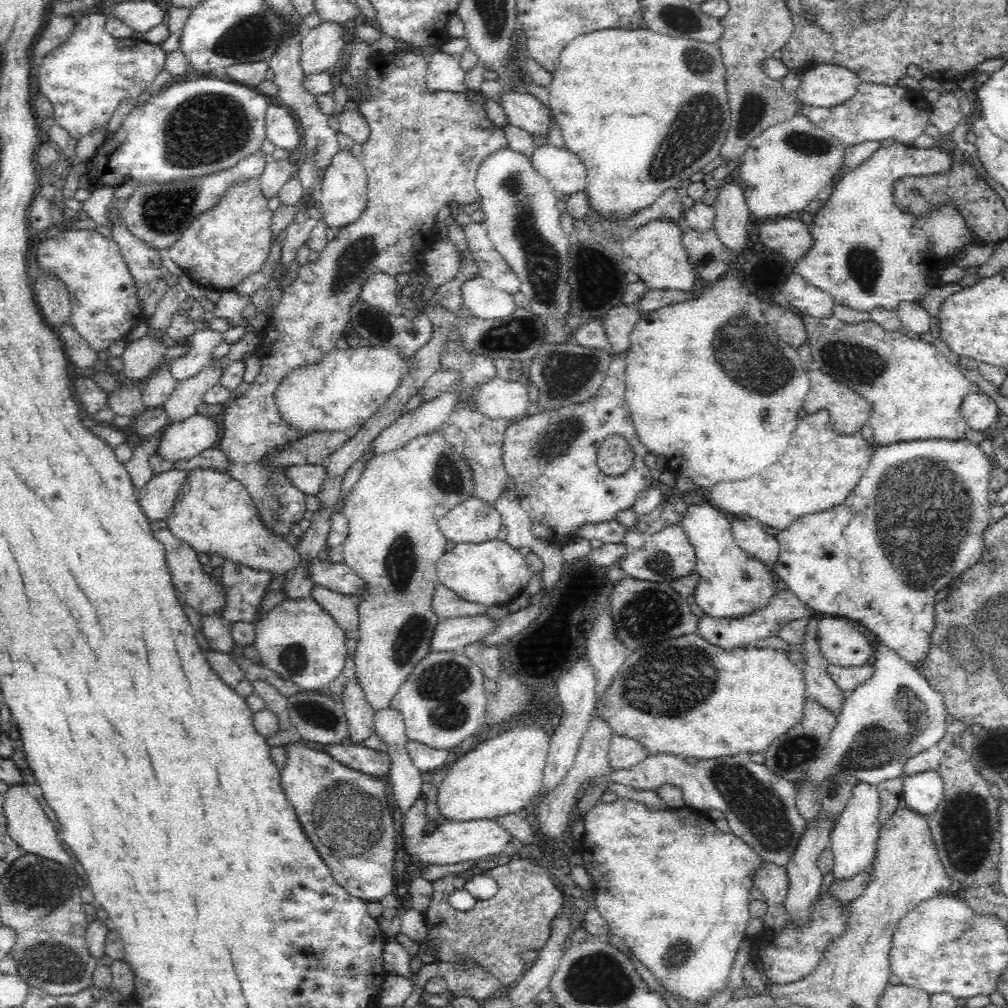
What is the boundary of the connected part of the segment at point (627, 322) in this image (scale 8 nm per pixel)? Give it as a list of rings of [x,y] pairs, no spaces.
[[[622,304],[614,307],[604,318],[601,325],[606,331],[611,355],[621,354],[630,346],[630,333],[637,325],[642,312],[633,305]]]

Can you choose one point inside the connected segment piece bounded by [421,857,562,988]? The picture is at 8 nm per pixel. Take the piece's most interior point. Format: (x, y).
(494, 934)

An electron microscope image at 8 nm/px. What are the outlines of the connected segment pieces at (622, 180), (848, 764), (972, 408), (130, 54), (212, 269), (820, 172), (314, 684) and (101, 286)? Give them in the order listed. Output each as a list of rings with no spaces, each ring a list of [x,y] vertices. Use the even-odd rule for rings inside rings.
[[[610,28],[596,30],[574,38],[560,53],[557,70],[553,73],[552,84],[548,89],[550,90],[550,105],[558,121],[558,126],[561,128],[565,148],[572,151],[586,165],[585,191],[591,204],[590,215],[598,214],[604,221],[612,221],[613,219],[622,221],[632,217],[638,211],[651,206],[666,190],[677,187],[682,180],[689,179],[691,174],[699,172],[702,166],[712,162],[714,158],[719,156],[721,147],[725,144],[726,134],[731,123],[725,66],[719,46],[686,37],[672,38],[648,28],[634,30]]]
[[[856,621],[856,626],[859,626],[859,629],[864,633],[871,634],[874,638],[874,645],[876,645],[874,657],[876,657],[876,660],[871,663],[874,672],[868,680],[865,680],[854,691],[847,694],[846,702],[837,716],[837,725],[831,732],[826,748],[822,750],[822,754],[819,754],[814,764],[806,768],[802,779],[794,782],[796,794],[806,787],[816,787],[819,790],[823,782],[827,781],[827,778],[837,776],[838,773],[850,775],[859,781],[874,786],[884,782],[884,780],[904,776],[902,766],[906,764],[906,760],[916,756],[918,752],[928,750],[946,734],[947,710],[942,695],[932,688],[930,683],[911,663],[906,662],[894,650],[888,648],[870,629],[866,629],[858,621]]]
[[[982,392],[968,393],[961,404],[961,415],[970,429],[978,432],[992,431],[997,417],[996,403]]]
[[[107,12],[102,15],[88,15],[87,17],[81,19],[74,27],[74,32],[70,34],[68,40],[65,43],[62,43],[60,46],[57,46],[54,50],[51,50],[50,54],[47,54],[42,59],[42,64],[40,64],[38,68],[38,88],[40,89],[40,93],[42,93],[50,100],[50,103],[54,108],[53,118],[56,120],[56,123],[60,125],[65,130],[65,132],[71,138],[74,138],[77,142],[85,137],[92,135],[95,130],[105,130],[106,126],[113,118],[114,113],[117,112],[121,106],[121,103],[127,99],[131,99],[137,102],[138,98],[140,98],[140,96],[142,96],[146,90],[150,90],[156,81],[157,76],[160,75],[160,73],[164,70],[165,52],[162,50],[160,45],[154,45],[150,44],[149,42],[141,41],[139,38],[135,38],[134,36],[125,38],[124,40],[119,40],[112,37],[112,35],[110,35],[110,33],[108,33],[105,29],[105,24],[108,17],[109,13]]]
[[[257,180],[230,187],[212,212],[204,212],[194,220],[163,253],[205,290],[234,291],[245,278],[262,268],[270,254],[272,214],[261,194]]]
[[[801,113],[763,130],[750,142],[734,172],[735,180],[744,191],[750,215],[766,221],[806,208],[826,185],[831,184],[844,161],[845,148],[838,138]]]
[[[312,597],[300,602],[282,602],[255,624],[253,645],[261,662],[282,680],[290,680],[300,691],[328,688],[344,670],[346,636],[336,620]]]
[[[72,229],[60,232],[52,238],[43,238],[36,248],[39,273],[56,277],[66,285],[71,304],[71,324],[96,353],[108,351],[117,340],[128,337],[131,330],[145,317],[137,295],[136,281],[131,276],[118,243],[104,237],[96,229]]]

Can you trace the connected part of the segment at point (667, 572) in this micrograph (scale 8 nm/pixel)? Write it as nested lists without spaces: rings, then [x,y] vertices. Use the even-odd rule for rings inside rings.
[[[678,524],[661,528],[654,534],[644,534],[643,545],[631,554],[626,554],[620,560],[620,566],[625,576],[649,582],[667,583],[688,576],[695,570],[696,562],[694,547],[690,545],[683,526]]]

